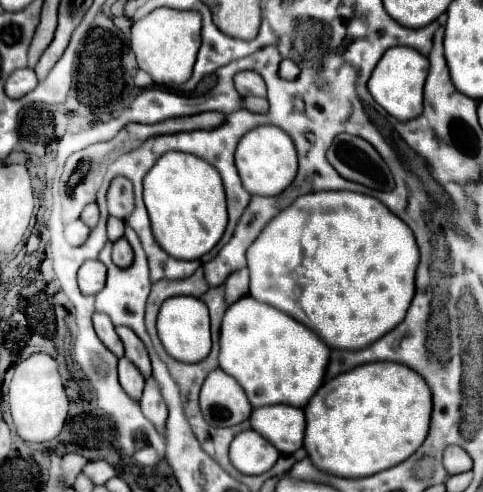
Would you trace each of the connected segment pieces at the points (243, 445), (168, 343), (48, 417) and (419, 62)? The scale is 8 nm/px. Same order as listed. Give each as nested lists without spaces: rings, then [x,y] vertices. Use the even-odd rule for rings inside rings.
[[[254,429],[242,431],[230,445],[230,461],[244,475],[266,473],[280,457],[280,451]]]
[[[172,297],[164,301],[158,313],[158,337],[174,359],[182,363],[202,361],[212,349],[210,317],[208,317],[208,307],[204,305],[204,301],[196,297]]]
[[[36,353],[16,367],[16,375],[10,383],[10,413],[18,435],[24,441],[42,443],[52,441],[64,427],[68,417],[68,397],[64,391],[64,381],[58,373],[58,361],[46,353]]]
[[[390,47],[376,65],[368,81],[368,91],[374,97],[374,101],[380,107],[384,107],[392,117],[396,117],[398,121],[408,121],[420,115],[426,75],[428,75],[428,59],[422,53],[418,53],[412,47]]]

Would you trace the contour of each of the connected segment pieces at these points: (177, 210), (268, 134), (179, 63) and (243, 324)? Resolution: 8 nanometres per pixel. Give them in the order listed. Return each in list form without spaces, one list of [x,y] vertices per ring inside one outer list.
[[[182,151],[164,153],[144,179],[144,203],[160,247],[176,259],[200,259],[224,235],[228,213],[222,177],[208,161]]]
[[[260,125],[248,131],[236,149],[236,167],[242,177],[242,183],[252,195],[278,195],[282,193],[298,169],[298,153],[294,149],[294,141],[288,139],[288,133],[280,131],[276,125]]]
[[[168,7],[154,9],[144,19],[132,25],[130,45],[136,53],[138,67],[148,71],[152,79],[160,85],[188,81],[192,75],[192,67],[196,63],[198,49],[202,45],[200,29],[202,29],[202,15],[198,11],[178,11]]]
[[[246,295],[226,309],[220,331],[220,369],[232,375],[246,391],[252,407],[286,403],[304,407],[316,389],[330,359],[330,349],[294,317]]]

